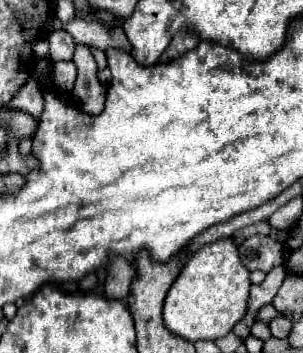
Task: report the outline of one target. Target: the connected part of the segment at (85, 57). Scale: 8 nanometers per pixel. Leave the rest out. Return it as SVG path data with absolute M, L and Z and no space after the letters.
M77 44L73 62L77 66L77 80L71 94L79 102L79 108L99 114L103 110L105 86L97 78L97 63L91 48L87 44Z

